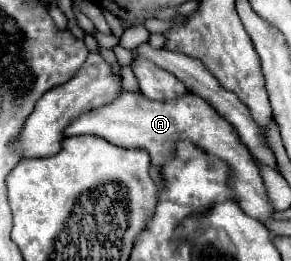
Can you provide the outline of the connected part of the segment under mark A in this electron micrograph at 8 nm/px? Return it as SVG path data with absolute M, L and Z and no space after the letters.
M121 93L113 103L103 105L99 109L91 109L77 117L69 127L63 131L65 137L73 135L97 135L107 139L113 145L131 147L131 149L143 149L149 153L153 165L161 165L165 157L169 157L175 151L177 141L191 141L205 149L207 153L227 161L231 165L231 187L235 191L239 207L253 219L265 223L273 219L273 205L267 197L267 187L261 179L259 167L247 147L239 141L237 129L213 107L201 99L195 93L185 93L181 97L169 99L169 101L155 101L145 97L143 93Z

